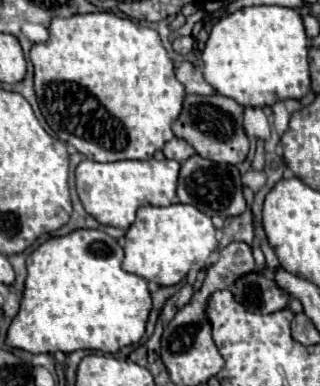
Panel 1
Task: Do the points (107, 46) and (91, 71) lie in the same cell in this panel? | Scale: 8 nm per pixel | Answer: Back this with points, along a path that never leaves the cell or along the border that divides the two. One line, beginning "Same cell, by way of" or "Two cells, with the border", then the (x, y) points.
Same cell, by way of (110, 67)

